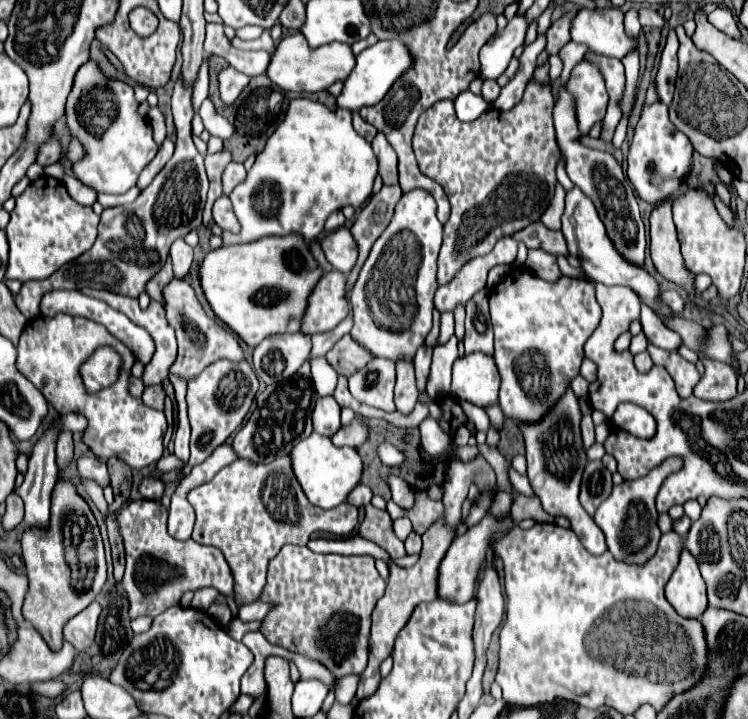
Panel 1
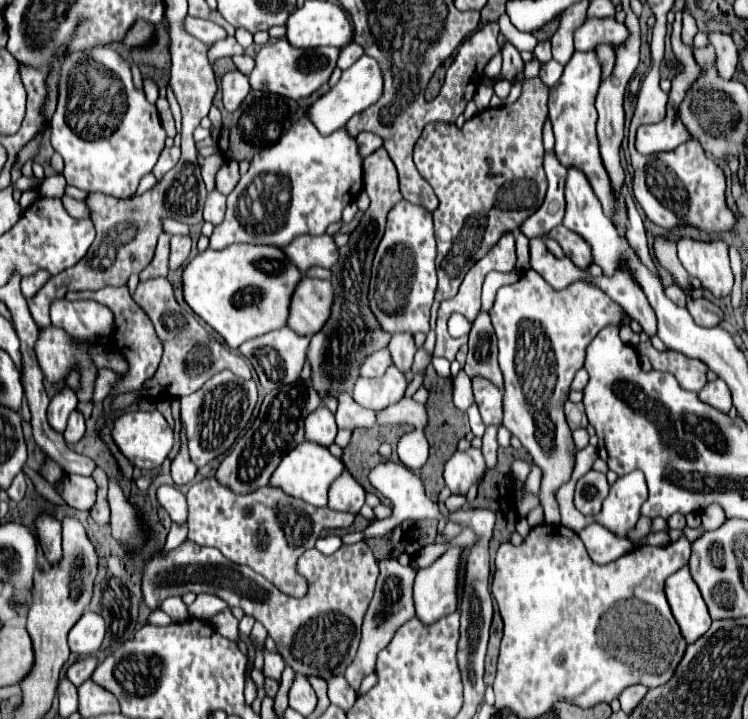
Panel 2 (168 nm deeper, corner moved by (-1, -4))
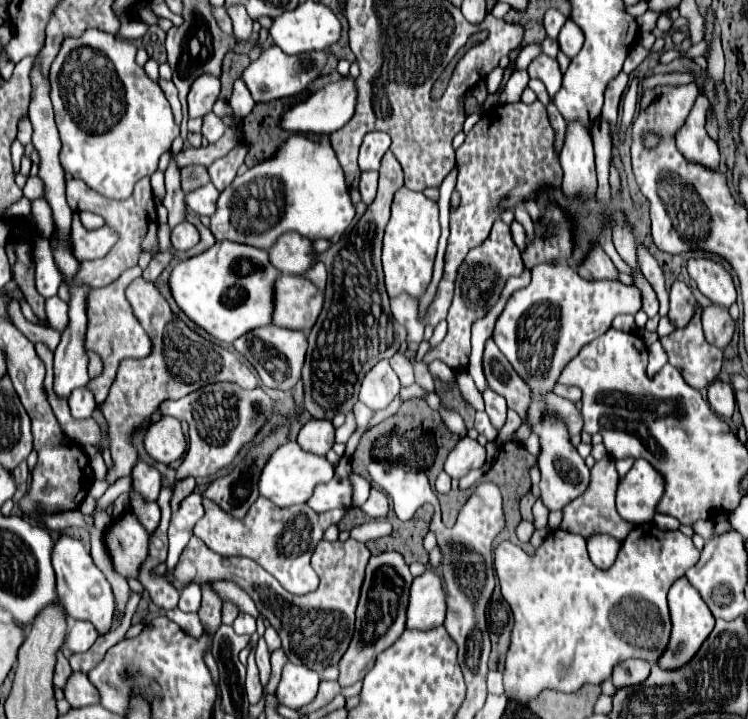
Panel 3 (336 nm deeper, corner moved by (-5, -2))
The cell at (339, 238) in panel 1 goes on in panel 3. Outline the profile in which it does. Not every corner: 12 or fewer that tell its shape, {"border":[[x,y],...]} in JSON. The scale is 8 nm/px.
{"border":[[283,233],[269,249],[281,273],[303,275],[315,257],[311,241]]}

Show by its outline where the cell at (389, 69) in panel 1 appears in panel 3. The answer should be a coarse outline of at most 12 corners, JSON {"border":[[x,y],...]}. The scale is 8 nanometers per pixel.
{"border":[[355,79],[321,87],[281,117],[289,133],[333,133],[353,117]]}

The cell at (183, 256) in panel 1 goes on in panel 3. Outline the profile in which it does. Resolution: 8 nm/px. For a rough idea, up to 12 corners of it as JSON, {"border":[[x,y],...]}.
{"border":[[183,221],[171,231],[171,245],[187,251],[199,243],[195,225]]}

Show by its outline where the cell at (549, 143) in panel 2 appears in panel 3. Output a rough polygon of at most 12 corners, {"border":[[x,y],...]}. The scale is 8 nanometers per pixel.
{"border":[[530,79],[528,87],[546,107],[549,96],[545,85],[538,79]]}

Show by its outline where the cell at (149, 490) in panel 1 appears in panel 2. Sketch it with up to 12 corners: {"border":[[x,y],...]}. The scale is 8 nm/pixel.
{"border":[[161,485],[157,501],[175,523],[187,521],[187,501],[179,489]]}

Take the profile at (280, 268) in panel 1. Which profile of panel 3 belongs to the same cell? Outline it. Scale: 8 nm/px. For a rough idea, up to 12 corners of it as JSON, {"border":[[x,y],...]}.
{"border":[[235,241],[177,263],[169,289],[211,337],[271,323],[279,271]]}

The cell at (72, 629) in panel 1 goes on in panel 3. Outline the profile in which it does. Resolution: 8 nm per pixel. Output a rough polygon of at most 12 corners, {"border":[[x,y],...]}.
{"border":[[75,621],[69,629],[67,649],[83,653],[99,635],[89,621]]}

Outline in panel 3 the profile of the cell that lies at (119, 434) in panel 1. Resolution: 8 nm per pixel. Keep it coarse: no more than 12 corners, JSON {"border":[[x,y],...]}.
{"border":[[179,419],[151,423],[145,449],[165,465],[181,459],[187,441]]}

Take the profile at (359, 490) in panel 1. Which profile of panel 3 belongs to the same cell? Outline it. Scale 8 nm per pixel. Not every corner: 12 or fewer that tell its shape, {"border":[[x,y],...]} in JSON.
{"border":[[349,457],[317,485],[307,505],[317,513],[351,507]]}

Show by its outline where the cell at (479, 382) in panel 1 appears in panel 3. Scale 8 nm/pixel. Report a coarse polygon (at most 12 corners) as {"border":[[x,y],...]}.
{"border":[[485,389],[485,413],[499,431],[507,415],[505,399]]}

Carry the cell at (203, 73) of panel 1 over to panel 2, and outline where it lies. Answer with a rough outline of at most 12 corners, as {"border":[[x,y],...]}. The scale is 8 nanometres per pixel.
{"border":[[227,36],[208,51],[213,64],[216,59],[243,55],[244,48],[235,37]]}

